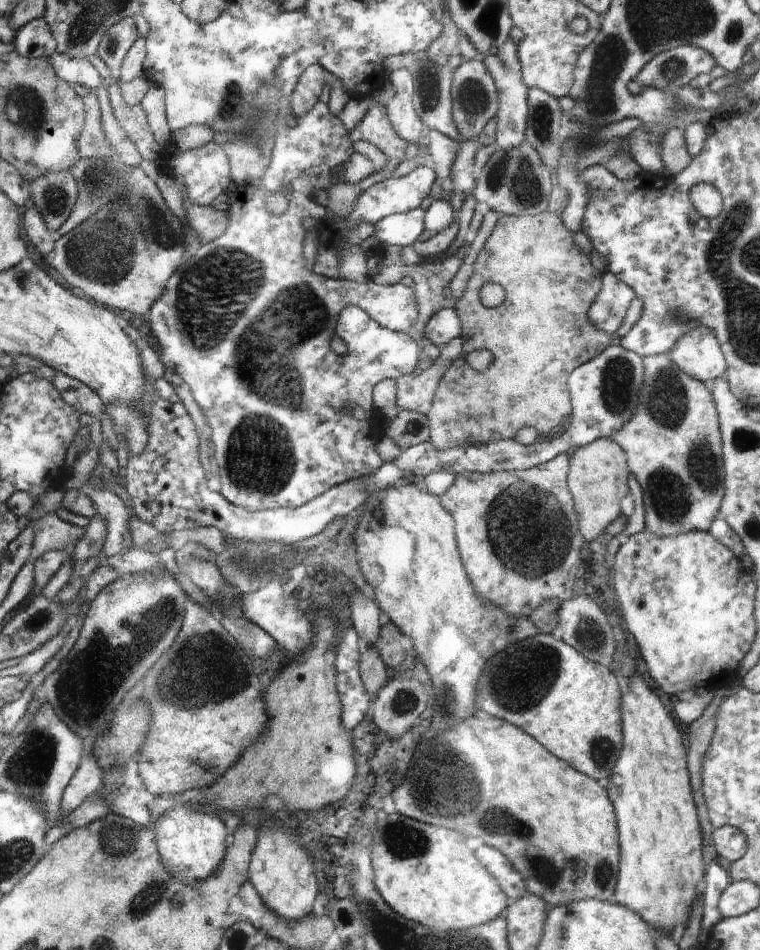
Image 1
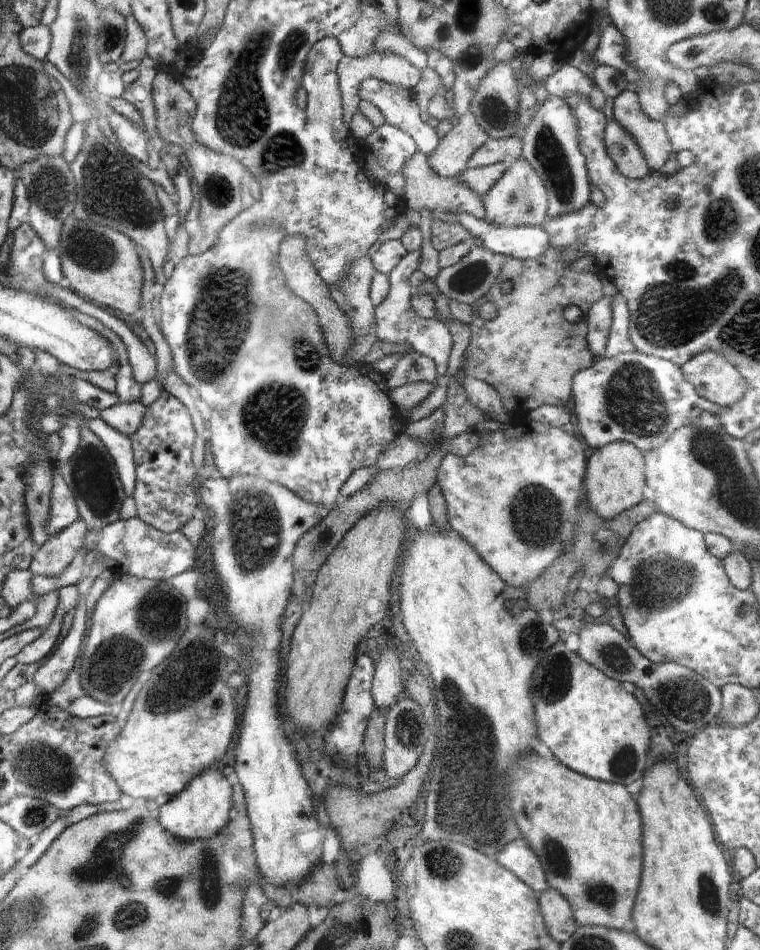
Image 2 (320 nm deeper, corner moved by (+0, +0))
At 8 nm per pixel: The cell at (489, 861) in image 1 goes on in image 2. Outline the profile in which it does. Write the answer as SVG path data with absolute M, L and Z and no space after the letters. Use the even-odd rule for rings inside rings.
M518 839L504 846L498 856L498 864L515 874L536 894L549 887L542 865L526 839Z

